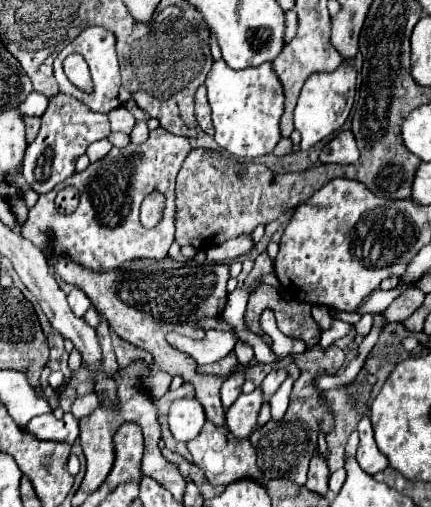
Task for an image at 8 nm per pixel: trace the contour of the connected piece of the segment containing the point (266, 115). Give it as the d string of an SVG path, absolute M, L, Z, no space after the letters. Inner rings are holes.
M216 61L206 77L206 87L216 127L214 139L222 149L238 157L262 157L274 151L282 139L280 117L284 111L284 87L280 87L280 79L272 75L272 63L236 71L224 61Z

